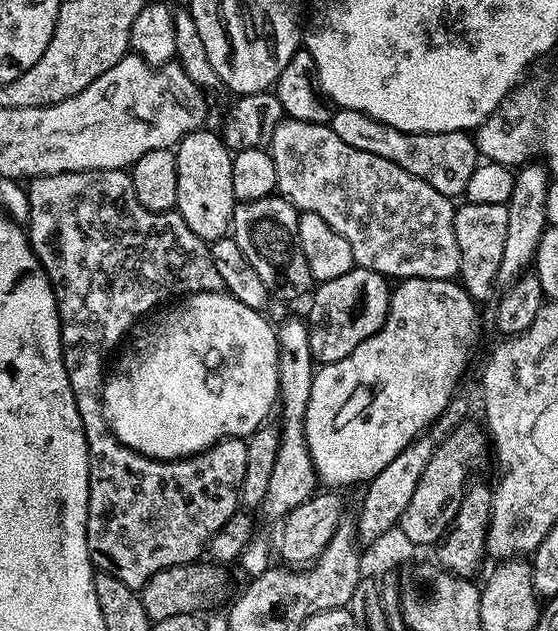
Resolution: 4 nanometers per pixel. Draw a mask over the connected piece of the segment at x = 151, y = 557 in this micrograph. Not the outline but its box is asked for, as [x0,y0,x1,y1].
[27,170,247,589]

